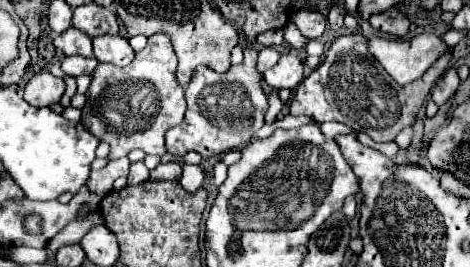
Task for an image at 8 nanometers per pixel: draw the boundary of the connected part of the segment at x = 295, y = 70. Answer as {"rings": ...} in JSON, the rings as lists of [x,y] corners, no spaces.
{"rings":[[[283,52],[279,62],[265,70],[265,82],[277,90],[297,88],[303,80],[303,60],[293,52]]]}

